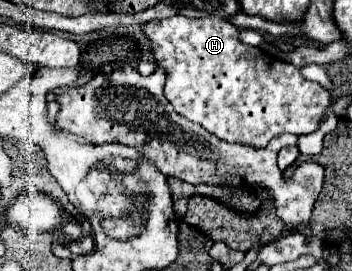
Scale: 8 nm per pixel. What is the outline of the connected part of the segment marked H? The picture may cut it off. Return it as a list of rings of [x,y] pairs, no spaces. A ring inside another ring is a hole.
[[[172,16],[172,18],[162,18],[162,20],[152,20],[148,24],[142,26],[142,32],[144,36],[150,40],[150,52],[152,52],[152,58],[156,62],[158,68],[162,68],[166,72],[166,84],[164,84],[164,96],[168,98],[168,102],[174,106],[174,110],[178,114],[182,114],[184,118],[192,120],[192,122],[198,122],[200,126],[204,126],[208,132],[212,132],[214,136],[218,136],[220,140],[226,140],[226,142],[238,142],[238,144],[246,144],[246,146],[254,146],[254,148],[264,148],[274,136],[278,134],[284,134],[284,132],[290,132],[290,134],[310,134],[318,128],[328,104],[330,104],[330,92],[324,90],[318,82],[310,82],[306,80],[302,74],[300,74],[300,68],[296,68],[294,64],[290,62],[282,62],[282,60],[270,60],[264,56],[264,52],[256,46],[248,46],[248,44],[242,44],[238,40],[238,28],[232,26],[230,22],[222,20],[222,18],[200,18],[200,20],[194,20],[194,18],[186,18],[186,16]],[[262,88],[274,88],[268,96],[262,96]]]

